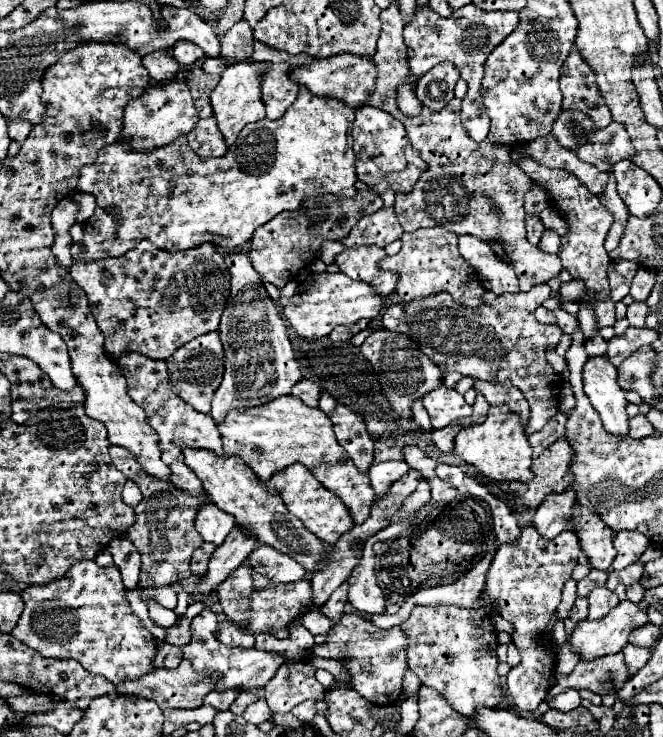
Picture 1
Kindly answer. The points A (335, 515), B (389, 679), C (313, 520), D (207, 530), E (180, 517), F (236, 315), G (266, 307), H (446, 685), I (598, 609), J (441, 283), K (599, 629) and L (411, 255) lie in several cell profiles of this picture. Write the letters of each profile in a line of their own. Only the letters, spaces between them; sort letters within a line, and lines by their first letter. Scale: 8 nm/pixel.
A C
B
D
E
F G
H
I
J L
K

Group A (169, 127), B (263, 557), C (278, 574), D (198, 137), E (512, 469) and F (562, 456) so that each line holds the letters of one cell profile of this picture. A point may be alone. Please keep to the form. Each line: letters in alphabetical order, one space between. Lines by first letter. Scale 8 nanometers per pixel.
A
B C
D
E
F

